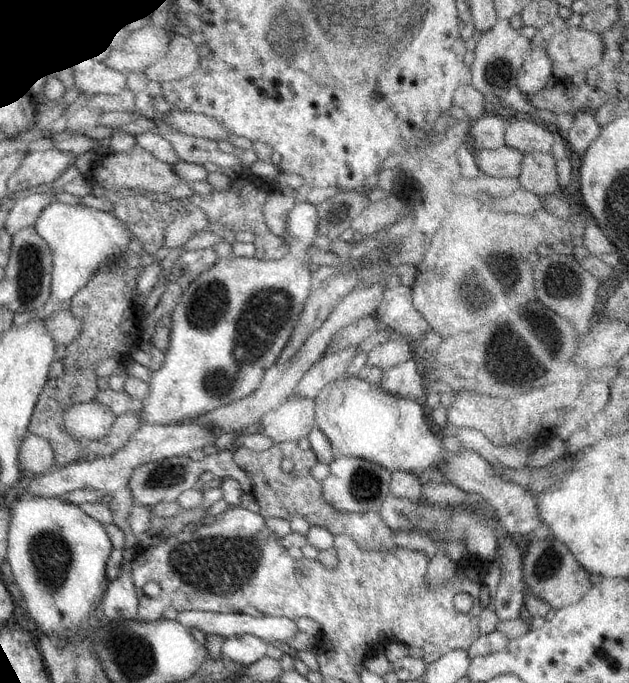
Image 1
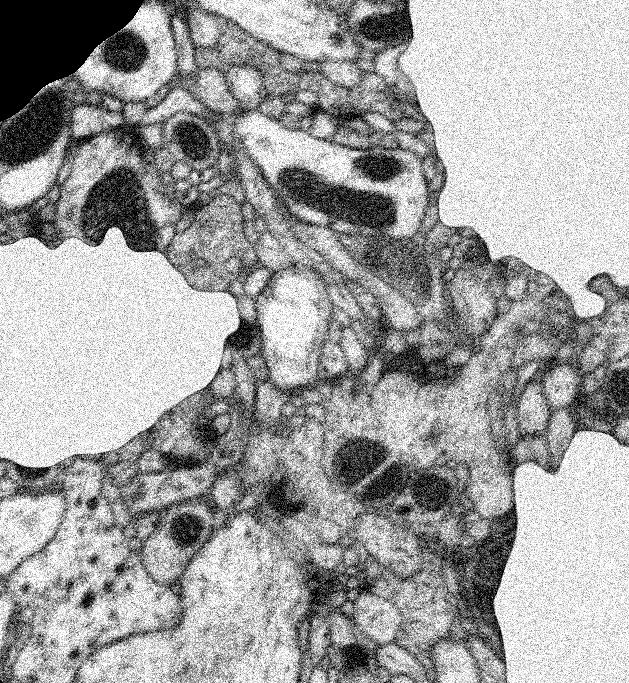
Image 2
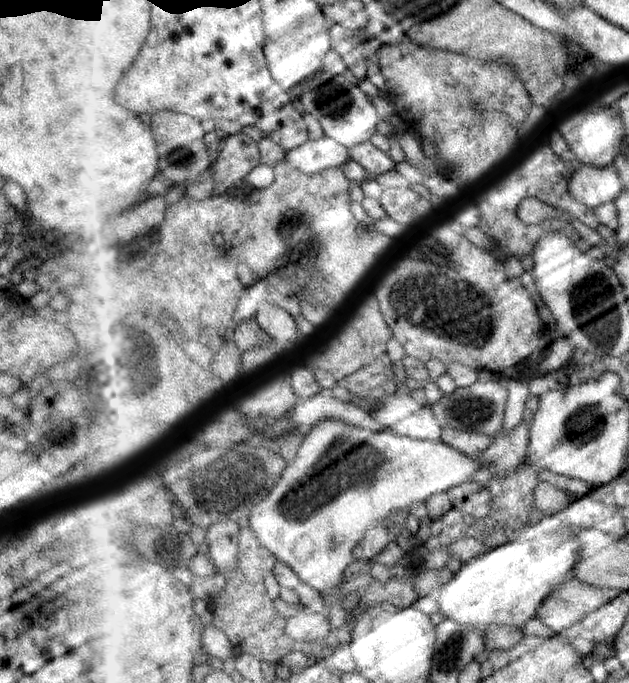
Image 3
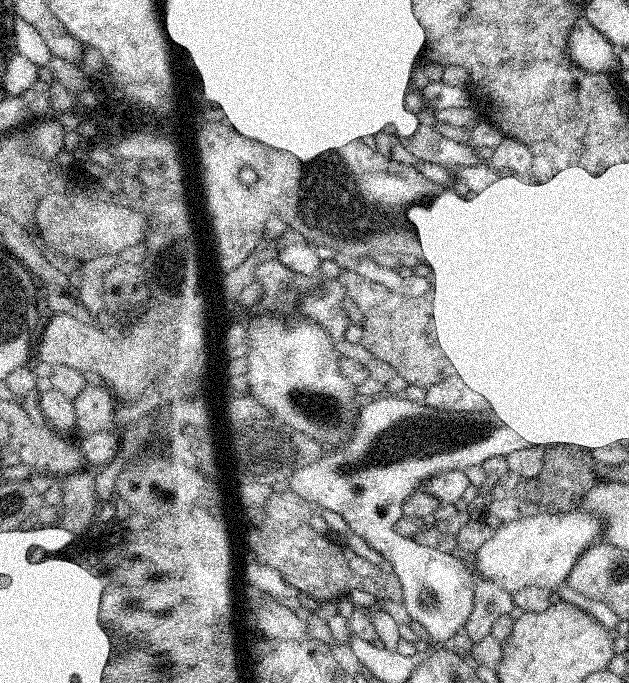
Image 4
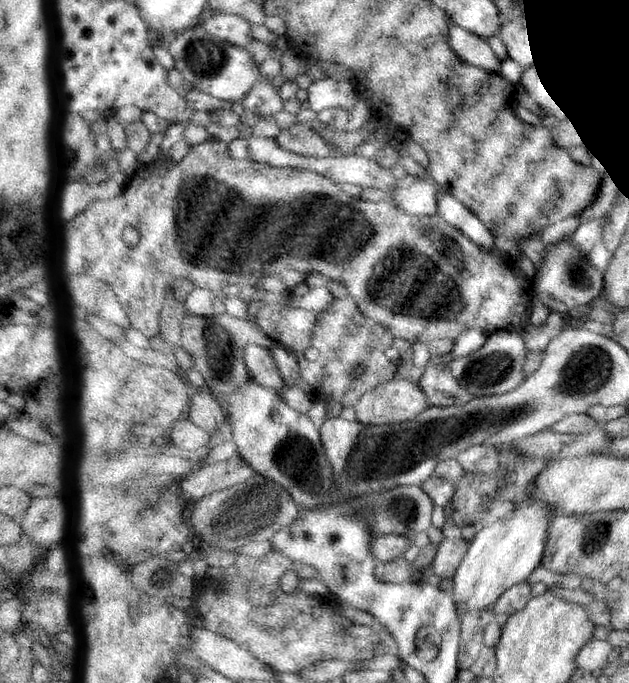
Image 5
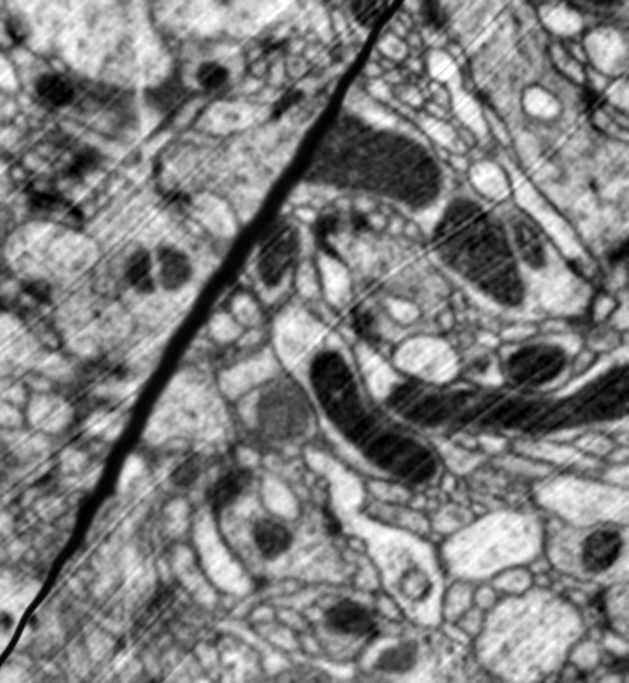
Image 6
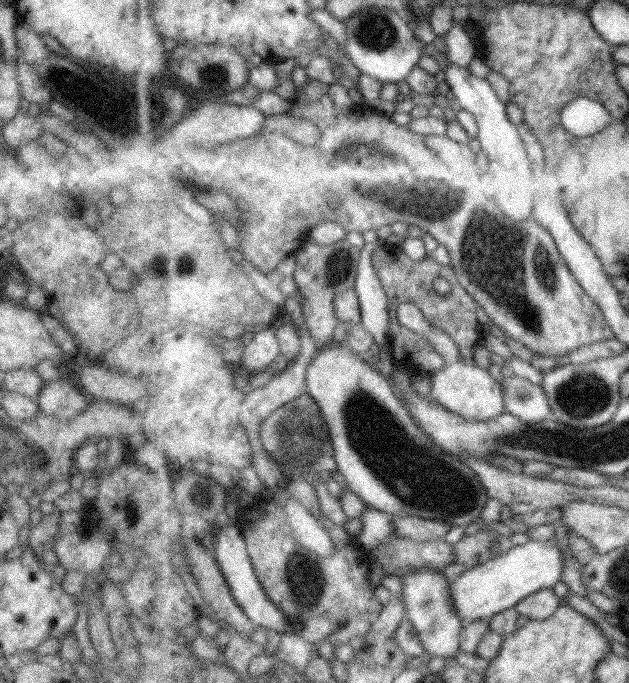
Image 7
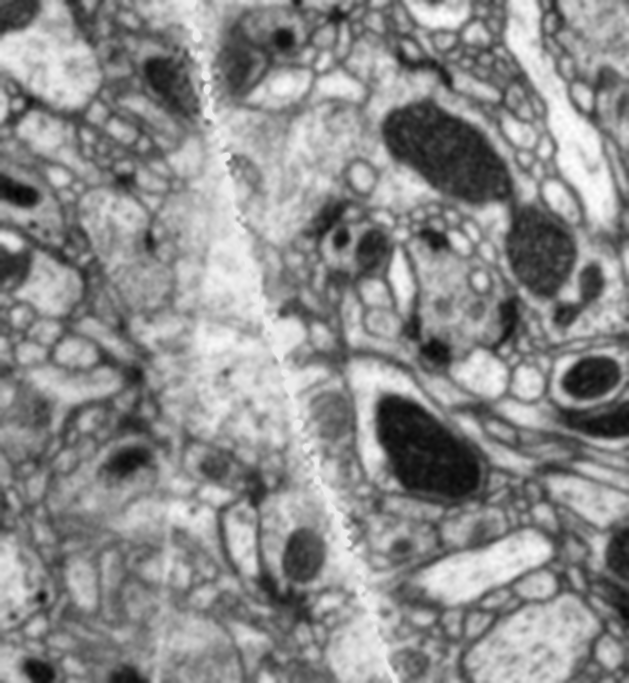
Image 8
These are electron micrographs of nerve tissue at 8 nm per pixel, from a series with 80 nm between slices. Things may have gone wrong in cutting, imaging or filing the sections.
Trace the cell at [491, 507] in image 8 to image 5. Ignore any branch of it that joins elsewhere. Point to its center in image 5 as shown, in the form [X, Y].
[451, 555]

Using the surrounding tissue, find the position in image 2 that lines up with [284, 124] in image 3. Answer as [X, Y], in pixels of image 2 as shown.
[86, 483]

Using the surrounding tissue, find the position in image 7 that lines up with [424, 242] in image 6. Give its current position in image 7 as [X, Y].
[452, 265]

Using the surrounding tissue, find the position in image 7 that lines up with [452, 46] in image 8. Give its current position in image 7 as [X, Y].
[396, 91]

